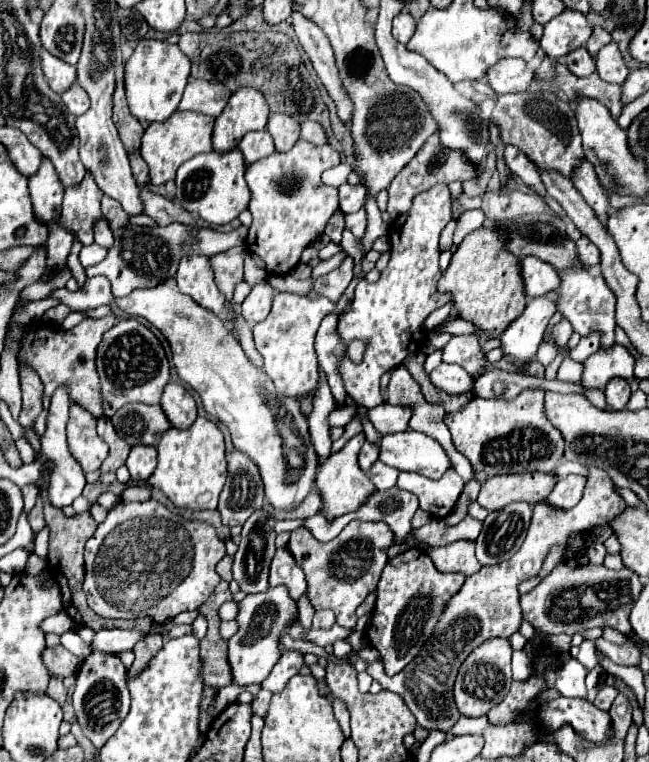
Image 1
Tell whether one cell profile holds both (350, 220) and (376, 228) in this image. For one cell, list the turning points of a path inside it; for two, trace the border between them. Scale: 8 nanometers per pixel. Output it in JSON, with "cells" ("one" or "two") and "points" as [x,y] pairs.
{"cells":"two","points":[[359,239],[363,237],[363,235],[365,235],[367,228],[367,214],[364,208]]}

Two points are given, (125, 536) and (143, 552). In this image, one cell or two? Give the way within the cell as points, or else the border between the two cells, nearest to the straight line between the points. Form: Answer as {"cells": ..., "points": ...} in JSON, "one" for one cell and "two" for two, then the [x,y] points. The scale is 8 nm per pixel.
{"cells":"one","points":[[134,544]]}

